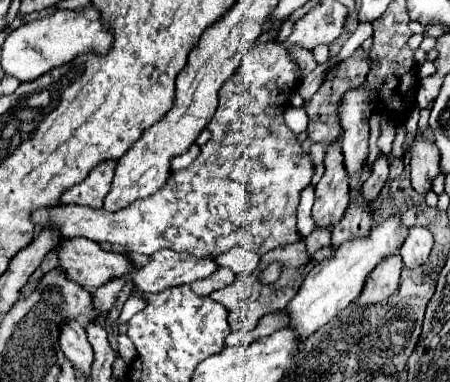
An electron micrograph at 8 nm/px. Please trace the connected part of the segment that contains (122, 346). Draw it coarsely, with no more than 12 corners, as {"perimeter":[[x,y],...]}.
{"perimeter":[[126,334],[118,338],[118,354],[128,364],[134,360],[134,344]]}

